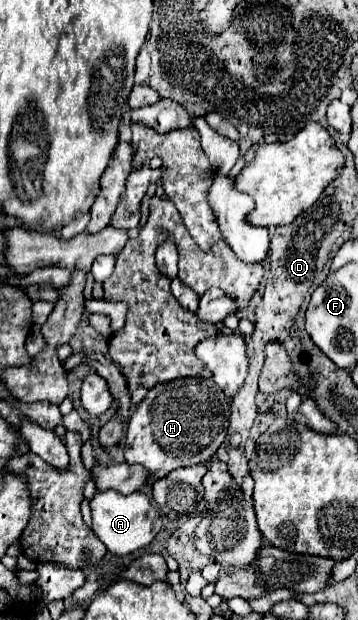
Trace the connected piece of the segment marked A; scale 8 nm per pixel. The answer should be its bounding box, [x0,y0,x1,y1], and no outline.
[92,491,162,555]

